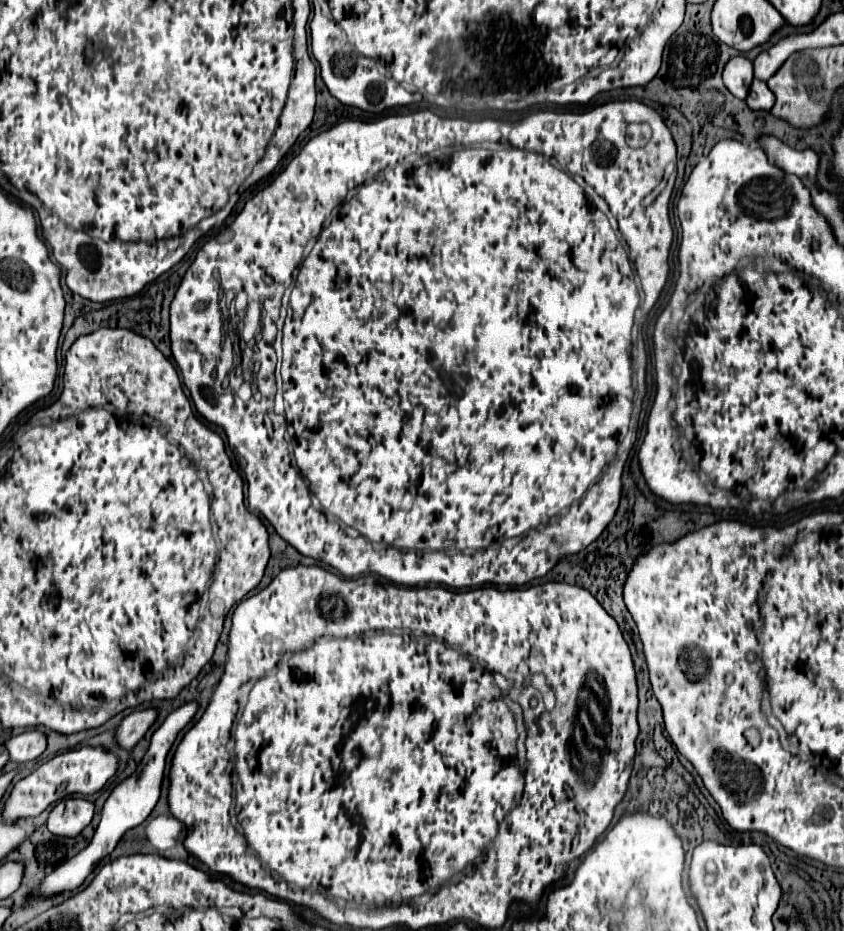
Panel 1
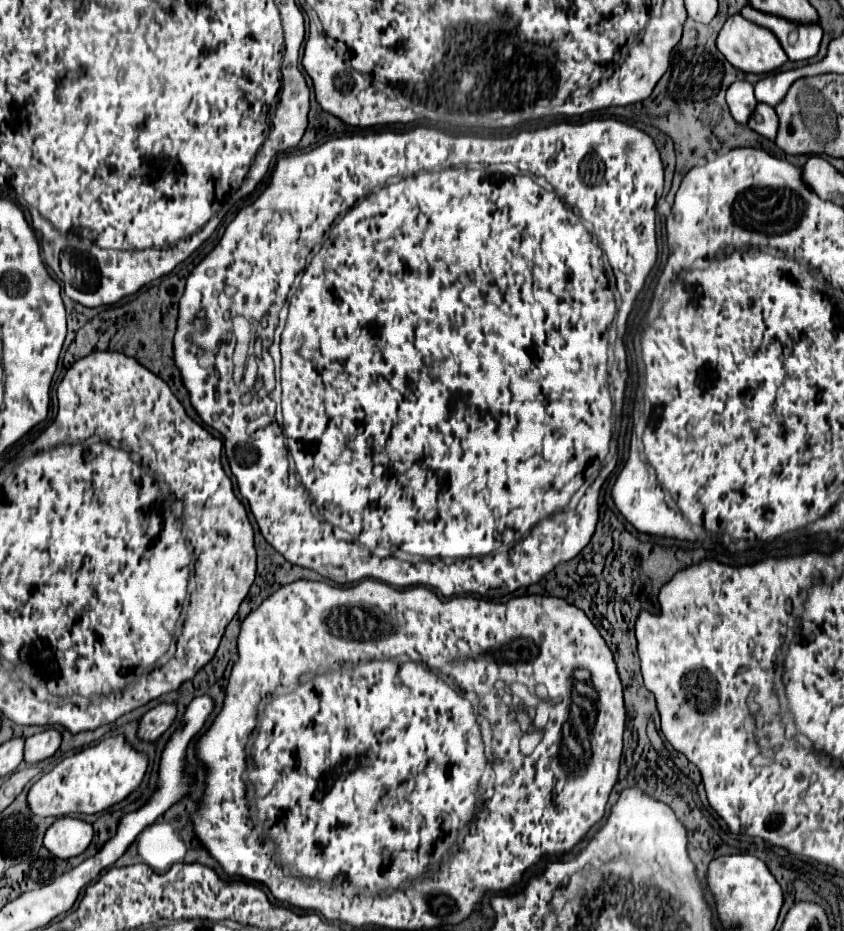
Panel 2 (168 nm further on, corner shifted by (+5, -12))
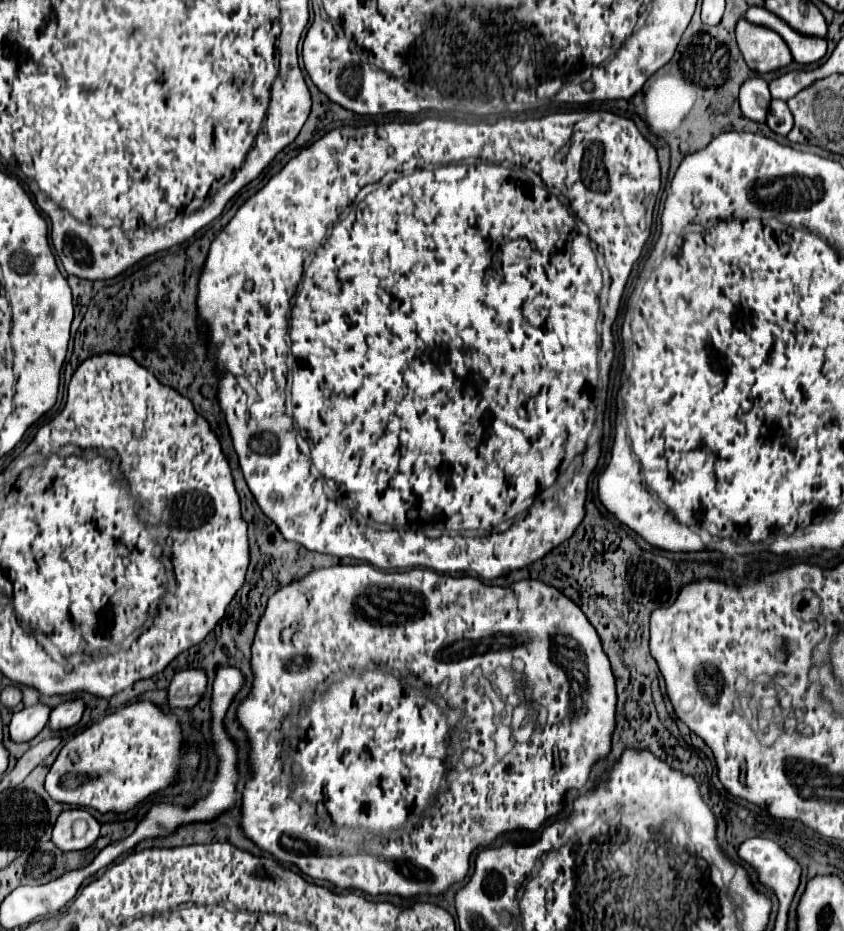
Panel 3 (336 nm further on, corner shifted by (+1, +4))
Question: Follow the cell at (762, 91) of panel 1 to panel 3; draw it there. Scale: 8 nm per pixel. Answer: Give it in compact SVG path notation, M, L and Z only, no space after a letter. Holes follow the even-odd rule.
M772 100L770 110L766 116L766 124L772 132L786 136L792 130L792 114L788 110L788 104L784 100Z

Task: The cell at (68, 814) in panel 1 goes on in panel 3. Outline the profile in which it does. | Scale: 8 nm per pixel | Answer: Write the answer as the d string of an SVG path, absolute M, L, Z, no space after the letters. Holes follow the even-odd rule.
M70 808L58 816L52 832L52 842L60 850L84 850L96 842L98 834L100 834L100 822L88 810ZM80 822L86 824L86 830L82 830L82 834L76 836L74 830Z

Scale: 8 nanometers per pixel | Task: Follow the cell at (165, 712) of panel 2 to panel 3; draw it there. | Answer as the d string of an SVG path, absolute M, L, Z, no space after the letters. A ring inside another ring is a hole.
M180 670L168 686L170 708L192 708L206 690L206 674L202 670Z

